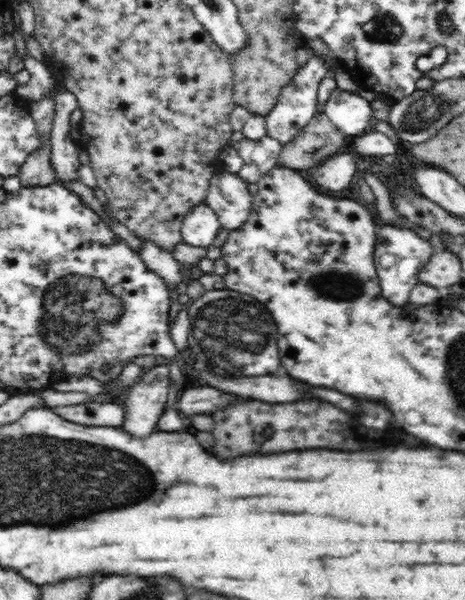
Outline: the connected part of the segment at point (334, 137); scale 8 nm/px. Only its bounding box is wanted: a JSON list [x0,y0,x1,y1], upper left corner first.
[278,112,345,171]

